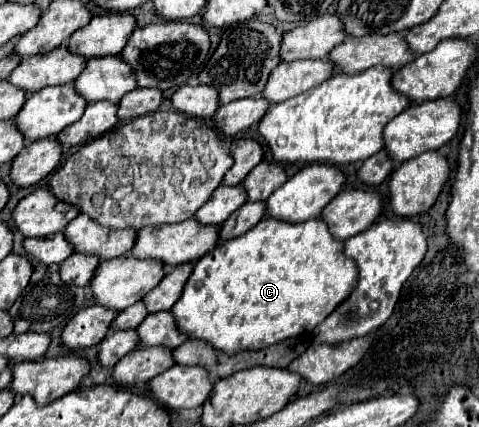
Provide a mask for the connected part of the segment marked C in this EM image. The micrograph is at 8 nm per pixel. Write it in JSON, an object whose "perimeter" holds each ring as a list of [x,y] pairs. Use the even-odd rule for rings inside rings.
{"perimeter":[[[267,216],[243,236],[227,240],[225,246],[219,244],[195,262],[193,274],[173,306],[173,314],[181,332],[187,332],[191,338],[203,338],[227,354],[261,350],[285,338],[309,334],[323,318],[327,318],[327,314],[331,314],[331,310],[335,310],[335,306],[339,306],[339,302],[343,302],[343,298],[351,296],[357,278],[357,266],[343,254],[343,242],[331,236],[321,218],[291,224]]]}

